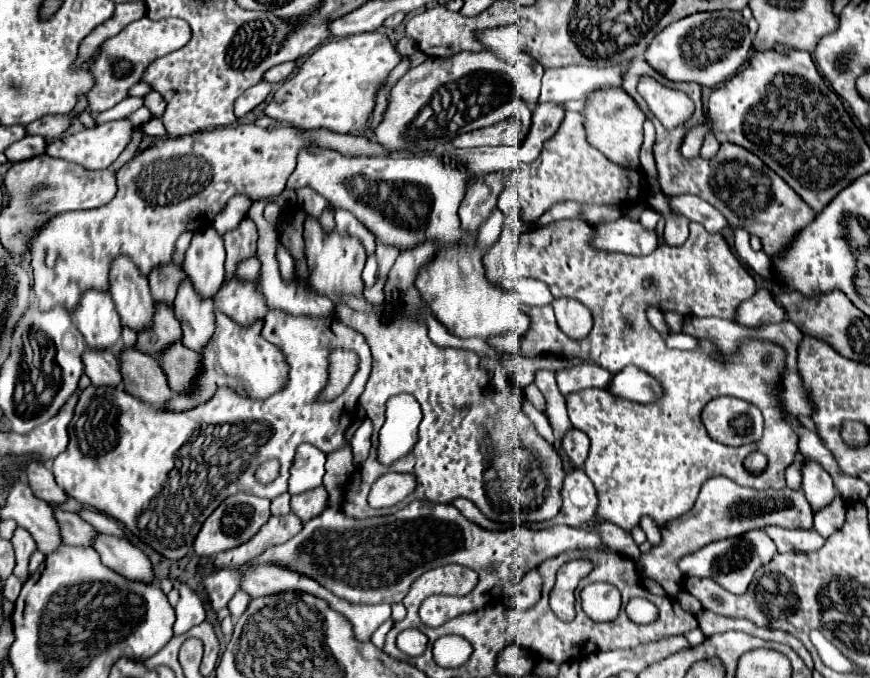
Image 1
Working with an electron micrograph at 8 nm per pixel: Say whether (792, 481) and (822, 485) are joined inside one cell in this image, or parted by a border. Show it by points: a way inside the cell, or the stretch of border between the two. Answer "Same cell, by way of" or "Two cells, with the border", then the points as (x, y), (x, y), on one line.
Two cells, with the border (797, 458), (798, 460), (800, 460), (801, 463), (801, 490)

